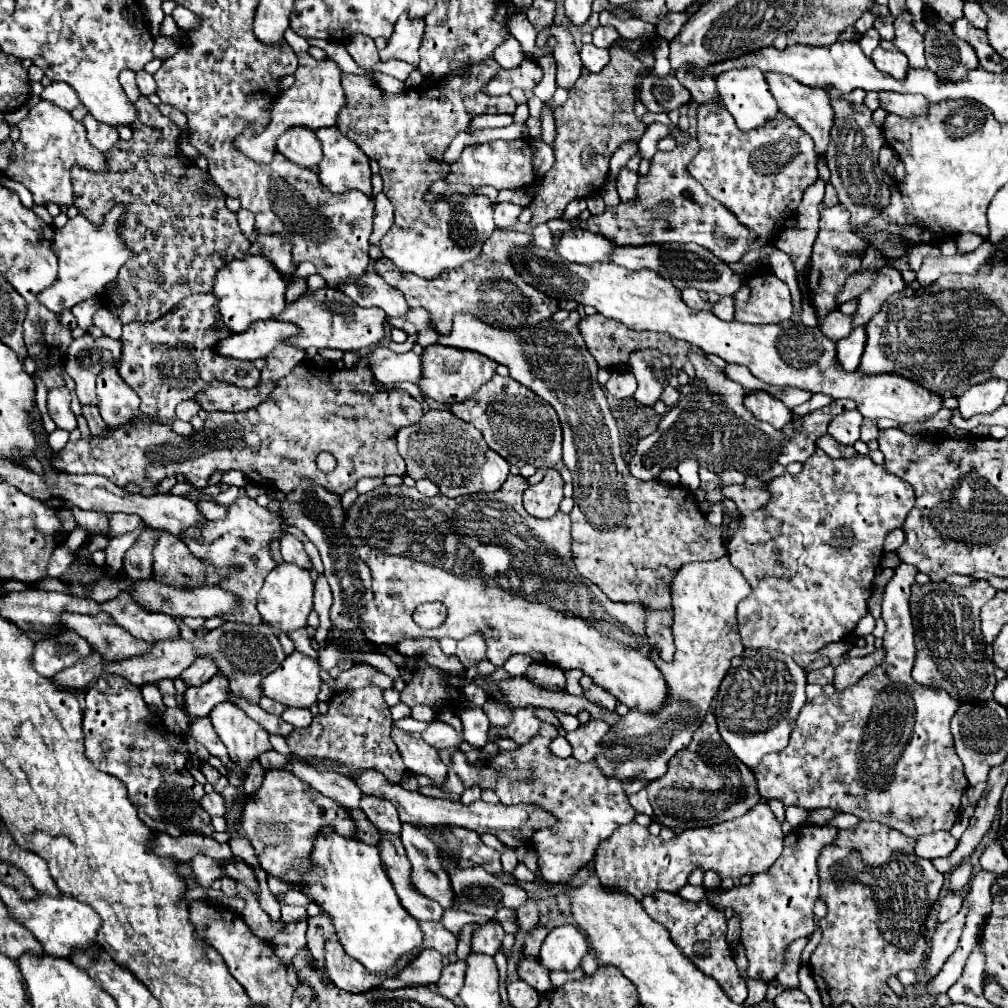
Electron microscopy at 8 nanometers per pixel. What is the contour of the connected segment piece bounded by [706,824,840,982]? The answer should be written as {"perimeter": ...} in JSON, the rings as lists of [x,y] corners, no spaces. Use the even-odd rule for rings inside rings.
{"perimeter":[[[806,824],[794,828],[790,834],[784,836],[784,850],[780,858],[768,868],[768,872],[752,876],[750,884],[740,884],[730,890],[722,888],[712,888],[706,890],[706,900],[710,906],[718,910],[734,910],[734,914],[740,918],[740,940],[746,950],[748,958],[748,978],[762,980],[762,982],[772,982],[786,966],[786,950],[796,938],[806,938],[816,930],[816,920],[814,920],[814,904],[818,900],[818,856],[826,846],[832,846],[836,836],[838,836],[836,826],[816,826],[816,824]]]}

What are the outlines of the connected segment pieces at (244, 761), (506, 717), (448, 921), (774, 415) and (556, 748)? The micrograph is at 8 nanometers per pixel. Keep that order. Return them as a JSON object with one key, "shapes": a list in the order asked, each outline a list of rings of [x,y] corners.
{"shapes":[[[[230,700],[214,706],[212,712],[210,712],[210,720],[212,720],[212,724],[214,724],[216,734],[218,734],[220,740],[226,744],[230,758],[236,762],[236,770],[228,770],[228,782],[230,782],[230,784],[228,784],[228,788],[222,792],[222,796],[224,796],[224,800],[228,800],[228,814],[232,814],[232,816],[238,820],[238,814],[236,814],[234,808],[232,808],[232,804],[234,804],[234,800],[236,800],[236,794],[238,794],[236,788],[242,784],[242,780],[244,780],[244,776],[246,776],[246,770],[248,770],[250,764],[260,756],[260,752],[266,752],[266,750],[270,750],[272,746],[270,746],[270,742],[268,742],[268,732],[266,732],[260,724],[256,724],[252,718],[248,718],[248,716],[244,714],[244,710],[238,708],[238,706],[236,706],[234,702],[230,702]]],[[[488,700],[482,706],[482,712],[486,712],[492,726],[500,726],[500,728],[504,728],[512,719],[512,711],[509,708],[500,708],[500,704],[492,704],[492,700]]],[[[450,908],[450,910],[444,912],[444,922],[442,922],[442,924],[444,924],[452,934],[456,934],[456,932],[460,930],[460,924],[468,924],[468,922],[472,922],[472,914],[462,912],[462,910],[456,910],[456,908]]],[[[754,390],[744,398],[744,404],[748,406],[748,410],[752,410],[756,414],[758,420],[770,422],[776,428],[784,428],[786,424],[792,422],[792,412],[776,398],[772,398],[768,392],[764,390]]],[[[558,736],[550,744],[550,750],[552,753],[560,758],[567,758],[571,756],[572,747],[570,743],[565,739],[565,737]]]]}

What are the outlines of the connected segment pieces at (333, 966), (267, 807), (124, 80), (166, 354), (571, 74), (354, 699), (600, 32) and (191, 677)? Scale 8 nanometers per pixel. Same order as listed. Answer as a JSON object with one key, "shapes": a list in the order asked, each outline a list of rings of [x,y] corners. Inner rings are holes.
{"shapes":[[[[332,938],[326,942],[326,970],[330,974],[330,980],[334,986],[346,992],[366,992],[374,986],[378,986],[390,972],[372,976],[370,972],[364,972],[362,964],[356,964],[352,956],[348,956],[342,948],[342,944]]],[[[288,770],[266,772],[260,790],[246,798],[242,828],[256,852],[260,866],[280,880],[282,876],[298,876],[298,868],[288,866],[302,864],[302,860],[310,858],[314,842],[324,828],[332,828],[340,836],[356,838],[356,820],[350,816],[350,812]]],[[[124,70],[124,72],[120,74],[120,84],[122,84],[126,96],[128,96],[132,102],[136,102],[136,100],[140,98],[140,90],[138,90],[138,84],[136,84],[136,72]]],[[[214,292],[208,294],[200,294],[200,296],[188,296],[188,300],[182,300],[176,308],[172,308],[172,312],[168,312],[168,316],[162,316],[160,320],[154,322],[130,322],[124,324],[124,332],[122,332],[122,360],[118,362],[118,374],[120,378],[140,396],[142,404],[140,404],[140,412],[152,420],[164,422],[164,420],[172,420],[176,414],[176,406],[184,400],[194,400],[198,392],[202,392],[202,388],[208,388],[212,384],[212,380],[220,380],[220,382],[228,382],[234,384],[238,388],[254,388],[260,382],[260,370],[246,360],[236,360],[236,358],[228,358],[216,352],[216,344],[230,338],[232,332],[224,326],[224,322],[220,320],[220,310],[218,310],[218,298]],[[244,368],[248,372],[246,378],[238,378],[236,370]]],[[[554,26],[552,28],[554,38],[558,40],[558,48],[554,50],[554,58],[556,58],[556,82],[560,88],[564,90],[572,90],[574,82],[580,78],[582,72],[582,60],[578,56],[578,50],[572,42],[572,34],[562,28],[562,26]]],[[[369,685],[364,689],[346,689],[334,693],[326,714],[316,716],[306,728],[296,728],[292,736],[286,738],[286,742],[290,752],[300,760],[336,760],[344,766],[342,772],[346,774],[372,768],[382,772],[390,782],[400,782],[406,766],[401,762],[398,748],[391,738],[391,719],[390,708],[383,698],[381,688]]],[[[598,26],[592,32],[592,36],[594,36],[594,44],[602,46],[602,48],[610,48],[612,42],[618,40],[618,32],[612,26]]],[[[198,656],[192,662],[192,666],[186,668],[180,676],[184,678],[186,686],[198,686],[198,684],[204,684],[208,678],[212,678],[216,672],[218,672],[218,664],[212,656],[206,656],[206,658]]]]}

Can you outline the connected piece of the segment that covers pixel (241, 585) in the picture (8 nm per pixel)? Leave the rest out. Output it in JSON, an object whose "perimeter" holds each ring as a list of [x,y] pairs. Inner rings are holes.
{"perimeter":[[[240,496],[228,510],[228,516],[224,520],[208,522],[208,528],[190,528],[186,532],[184,542],[188,548],[208,562],[210,568],[206,568],[206,584],[208,586],[222,586],[224,590],[234,592],[240,598],[240,608],[224,614],[222,618],[228,622],[244,622],[248,626],[262,624],[262,616],[254,612],[254,604],[258,598],[258,592],[264,584],[266,574],[276,566],[274,560],[268,554],[270,542],[278,540],[282,536],[280,532],[280,518],[272,514],[268,508],[262,508],[256,504],[256,500],[248,496]],[[230,564],[244,566],[240,574],[218,574],[218,568],[226,568]]]}

